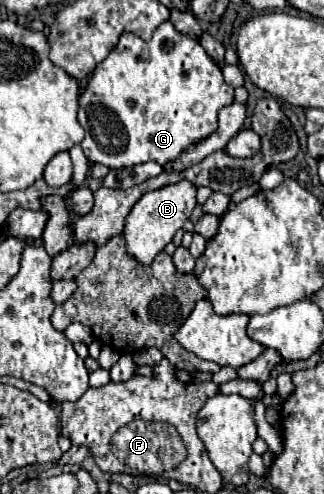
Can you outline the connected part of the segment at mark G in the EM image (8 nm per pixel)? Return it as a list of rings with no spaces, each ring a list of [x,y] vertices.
[[[164,21],[150,41],[144,41],[134,33],[122,33],[110,55],[96,65],[86,91],[80,95],[78,121],[86,133],[80,145],[92,163],[110,169],[134,167],[146,161],[166,165],[178,159],[188,147],[208,139],[218,129],[218,111],[232,101],[234,87],[226,85],[214,59],[204,51],[198,39],[176,31],[170,21]]]

